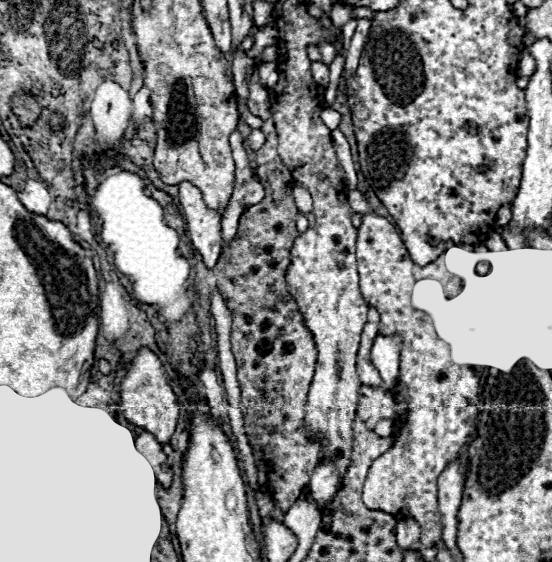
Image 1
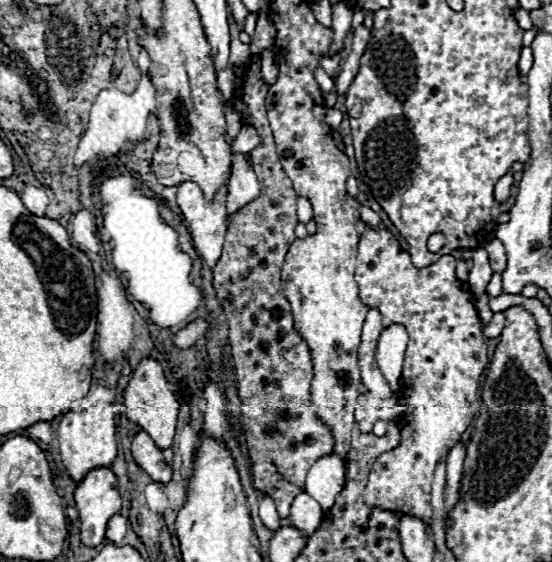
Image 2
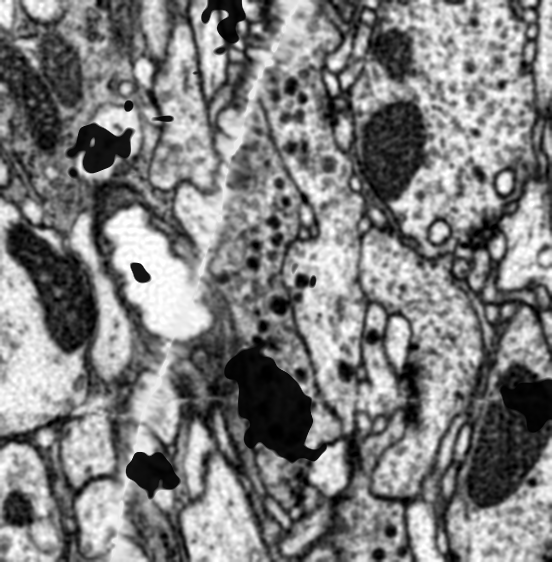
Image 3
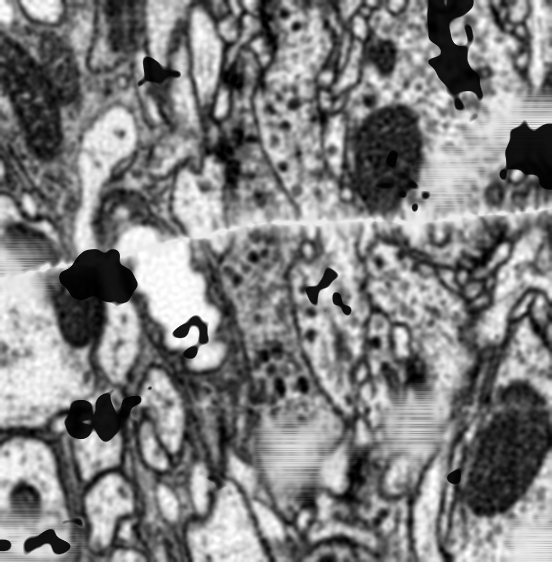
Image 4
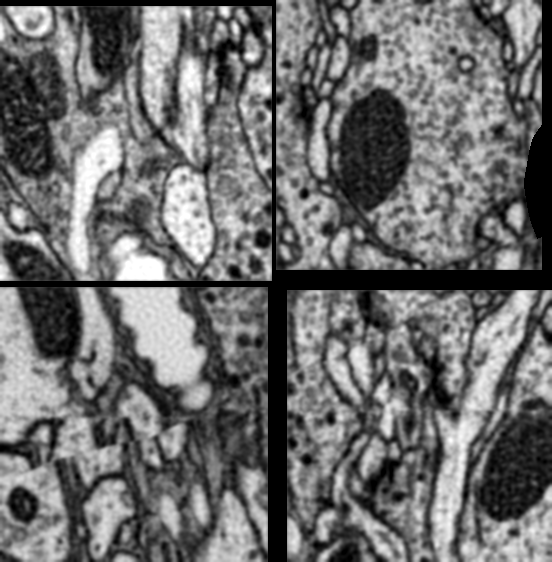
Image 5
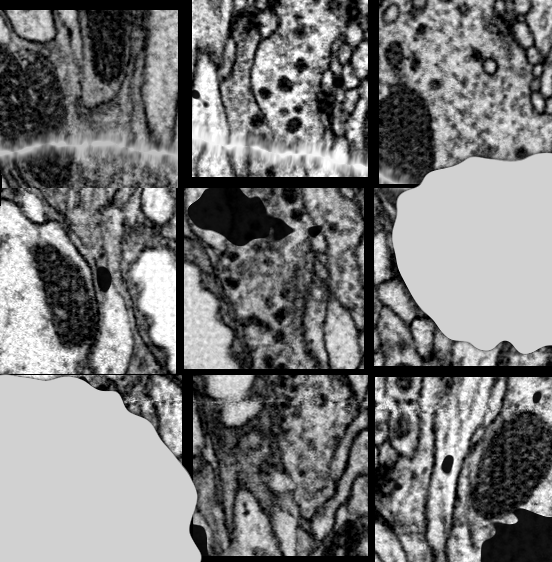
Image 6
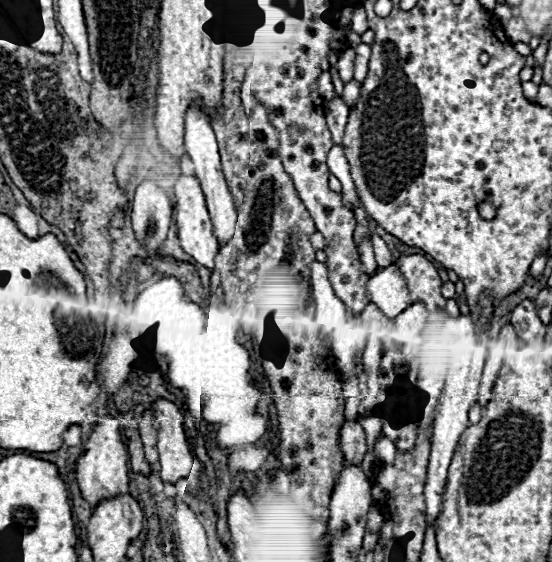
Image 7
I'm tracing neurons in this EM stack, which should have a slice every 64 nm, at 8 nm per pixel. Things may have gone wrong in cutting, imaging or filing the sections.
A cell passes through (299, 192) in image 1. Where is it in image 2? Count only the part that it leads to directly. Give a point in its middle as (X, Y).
(305, 212)

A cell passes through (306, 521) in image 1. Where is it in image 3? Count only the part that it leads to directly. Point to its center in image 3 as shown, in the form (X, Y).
(308, 498)

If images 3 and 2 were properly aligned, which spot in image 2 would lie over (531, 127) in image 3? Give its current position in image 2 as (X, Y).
(528, 135)

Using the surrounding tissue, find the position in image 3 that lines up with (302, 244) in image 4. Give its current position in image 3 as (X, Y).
(300, 238)

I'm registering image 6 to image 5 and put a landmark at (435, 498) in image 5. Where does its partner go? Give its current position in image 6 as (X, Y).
(428, 496)

